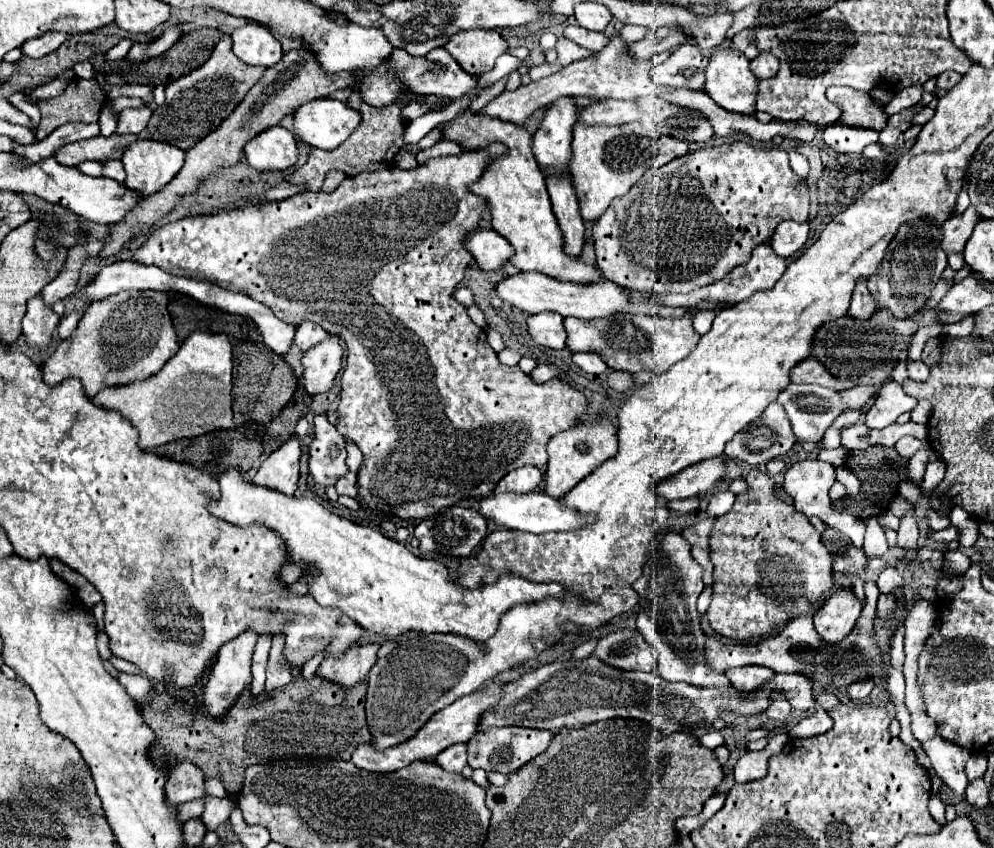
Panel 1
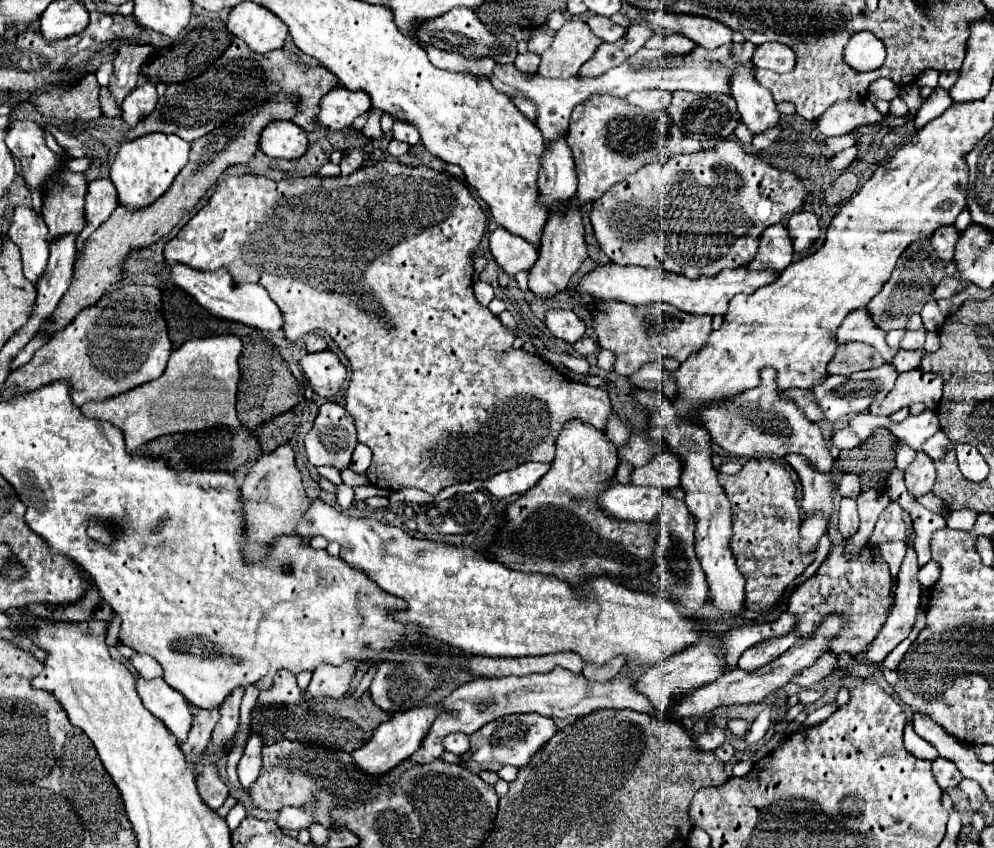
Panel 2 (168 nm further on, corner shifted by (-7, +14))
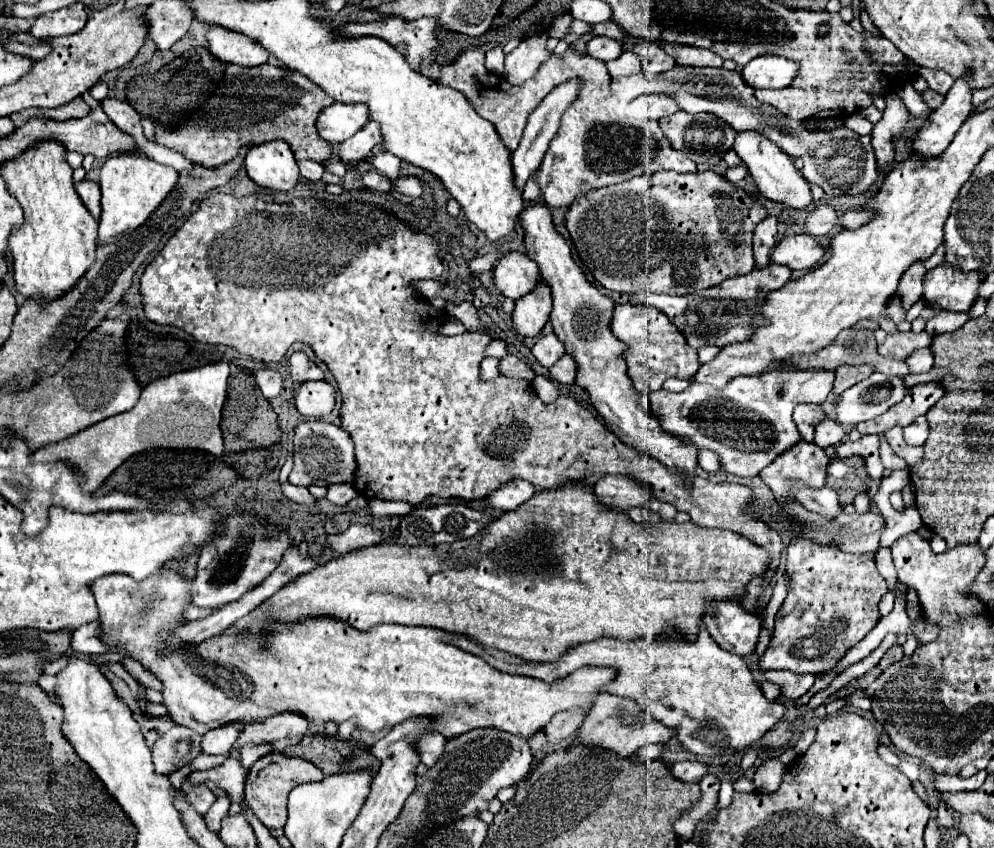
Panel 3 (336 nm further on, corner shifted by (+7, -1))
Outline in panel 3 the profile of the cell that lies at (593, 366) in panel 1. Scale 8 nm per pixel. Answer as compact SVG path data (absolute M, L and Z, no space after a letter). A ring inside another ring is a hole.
M564 354L564 356L550 368L550 374L552 374L552 378L554 378L556 382L560 382L560 384L572 384L572 382L576 380L576 370L578 370L576 360L574 360L572 356Z

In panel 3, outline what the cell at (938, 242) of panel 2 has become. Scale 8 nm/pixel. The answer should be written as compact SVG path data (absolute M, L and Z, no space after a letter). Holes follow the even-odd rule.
M924 260L914 262L902 276L896 294L902 298L902 306L908 310L916 300L922 298L924 292L924 276L926 276L926 266Z

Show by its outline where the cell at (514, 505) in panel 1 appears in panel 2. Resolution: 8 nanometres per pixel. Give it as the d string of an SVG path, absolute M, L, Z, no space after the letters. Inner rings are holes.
M614 483L598 497L598 505L624 521L654 521L662 509L662 489Z

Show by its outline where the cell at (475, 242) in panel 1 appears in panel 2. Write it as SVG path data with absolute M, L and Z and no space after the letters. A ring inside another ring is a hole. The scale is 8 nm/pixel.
M498 227L490 235L490 251L496 263L508 273L516 275L520 271L530 271L538 259L538 247L526 243L526 239L508 233Z

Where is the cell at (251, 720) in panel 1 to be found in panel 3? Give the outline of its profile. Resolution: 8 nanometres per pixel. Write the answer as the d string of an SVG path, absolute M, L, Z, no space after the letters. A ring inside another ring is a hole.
M304 734L296 746L286 748L286 754L312 762L326 776L360 768L372 768L372 772L378 772L380 768L380 760L368 752L368 746L352 740L340 740L336 736Z

